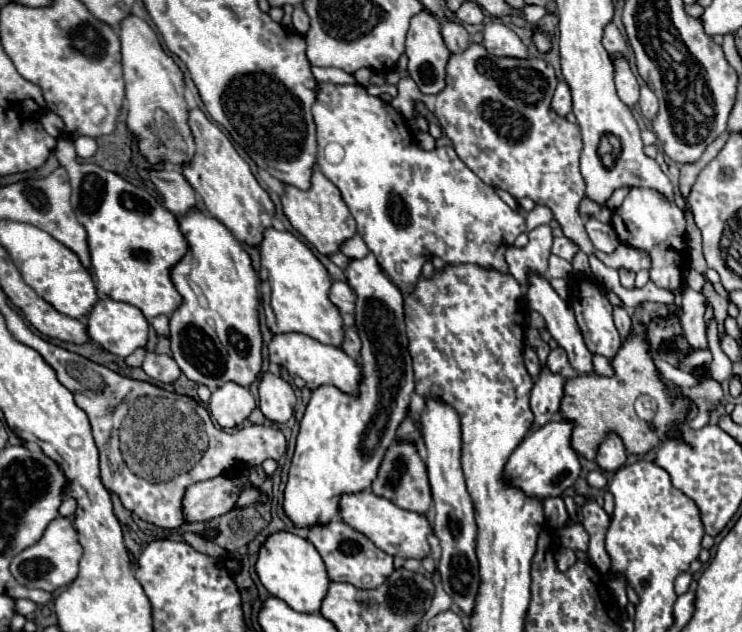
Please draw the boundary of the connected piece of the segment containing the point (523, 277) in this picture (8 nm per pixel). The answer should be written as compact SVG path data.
M541 224L529 232L529 244L525 248L513 250L513 246L505 252L505 262L509 266L509 274L525 288L527 286L527 272L535 270L537 274L547 272L547 258L551 254L551 226Z

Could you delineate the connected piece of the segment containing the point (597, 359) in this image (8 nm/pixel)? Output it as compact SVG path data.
M593 354L593 372L595 374L603 374L603 376L611 376L613 368L611 368L611 364L609 364L607 358L603 358L599 354Z

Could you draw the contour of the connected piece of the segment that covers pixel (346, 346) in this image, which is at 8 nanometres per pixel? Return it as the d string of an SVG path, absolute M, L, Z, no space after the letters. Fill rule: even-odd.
M345 328L345 342L343 342L343 352L347 354L347 356L351 356L351 358L359 358L359 346L361 346L361 342L359 342L359 336L357 336L357 332L353 330L353 328Z

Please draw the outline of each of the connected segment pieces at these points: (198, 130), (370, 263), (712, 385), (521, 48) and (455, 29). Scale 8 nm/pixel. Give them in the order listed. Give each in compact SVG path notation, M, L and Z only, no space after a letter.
M199 108L191 110L189 126L195 136L197 152L193 160L181 168L185 178L201 196L201 204L209 216L217 218L241 244L259 246L263 232L271 226L271 220L275 216L275 204L259 186L259 182L251 174L249 164L237 154L229 138L213 122L209 122Z
M375 256L351 260L345 274L349 286L357 292L355 320L363 342L359 362L363 380L359 398L343 394L335 386L313 390L301 420L289 480L283 492L283 512L295 528L325 526L339 514L339 498L343 494L357 494L371 486L385 450L395 442L395 430L403 422L409 396L415 390L401 290L381 272Z
M705 378L697 386L693 386L689 390L689 397L697 404L699 412L697 412L697 416L693 420L689 420L689 426L691 428L707 426L709 424L709 414L719 408L723 396L721 384L715 382L713 378Z
M501 22L485 24L483 30L483 46L493 56L509 56L509 58L527 58L527 48L519 40L519 36L503 26Z
M459 22L441 24L441 34L443 34L445 46L449 48L449 52L463 52L469 46L469 42L471 42L469 32Z

